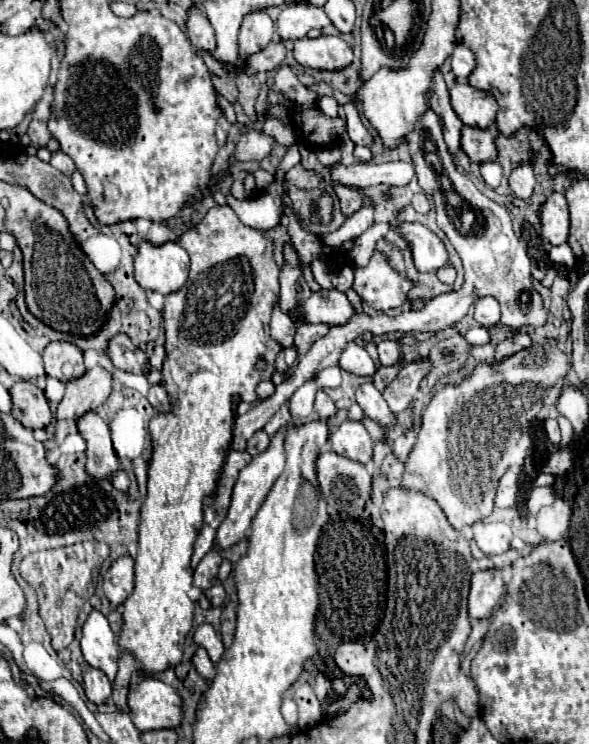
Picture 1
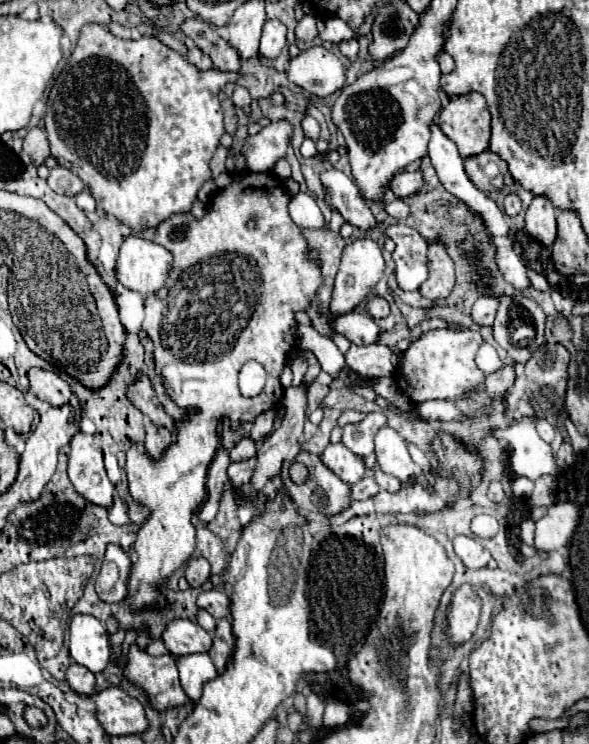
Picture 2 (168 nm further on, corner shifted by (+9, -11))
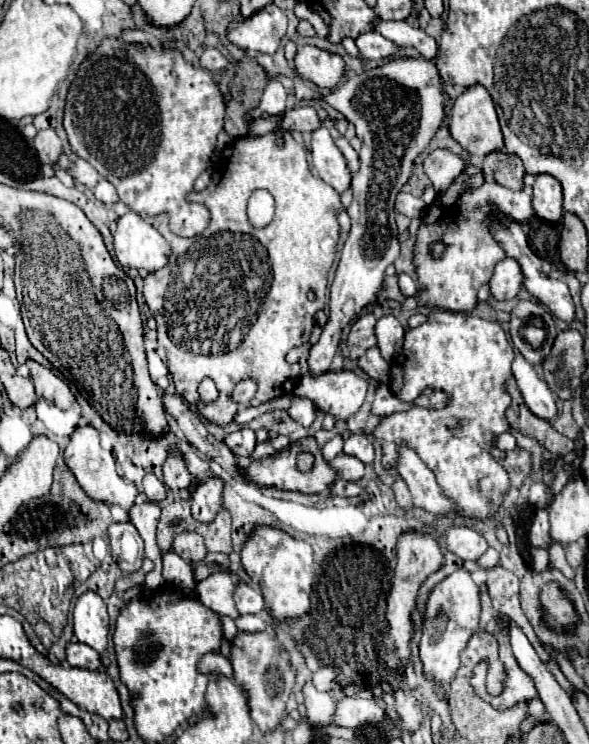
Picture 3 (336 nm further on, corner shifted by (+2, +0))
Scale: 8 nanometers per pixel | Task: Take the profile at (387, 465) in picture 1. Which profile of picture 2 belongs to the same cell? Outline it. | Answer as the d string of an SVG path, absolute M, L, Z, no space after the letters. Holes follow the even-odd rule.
M367 476L351 486L353 500L367 500L367 498L375 496L377 492L379 492L379 484L375 482L375 478L367 478Z

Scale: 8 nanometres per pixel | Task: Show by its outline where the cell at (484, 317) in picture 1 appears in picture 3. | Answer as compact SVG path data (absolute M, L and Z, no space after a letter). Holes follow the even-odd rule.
M510 257L502 259L496 265L494 275L490 279L490 291L492 291L492 295L498 301L514 299L520 289L522 289L522 269L520 269L518 261L514 261Z

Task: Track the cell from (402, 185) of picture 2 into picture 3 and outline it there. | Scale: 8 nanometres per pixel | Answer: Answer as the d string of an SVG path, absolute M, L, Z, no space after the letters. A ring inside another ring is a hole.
M436 149L424 159L426 175L430 177L436 193L446 192L462 168L462 157L458 157L452 149Z

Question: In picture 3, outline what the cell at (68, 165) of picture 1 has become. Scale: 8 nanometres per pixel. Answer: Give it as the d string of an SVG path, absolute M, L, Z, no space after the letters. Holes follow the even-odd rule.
M76 159L72 165L70 165L70 171L68 171L76 181L80 181L82 185L86 185L86 187L94 187L98 181L100 181L100 175L98 175L98 171L88 163L88 161L84 161L84 159Z

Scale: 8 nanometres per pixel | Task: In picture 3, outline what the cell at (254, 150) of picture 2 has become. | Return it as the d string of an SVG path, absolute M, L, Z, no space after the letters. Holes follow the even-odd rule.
M304 105L304 107L296 107L288 113L280 115L282 121L278 125L278 129L282 131L314 131L318 127L322 127L322 121L316 113L316 109L312 105Z

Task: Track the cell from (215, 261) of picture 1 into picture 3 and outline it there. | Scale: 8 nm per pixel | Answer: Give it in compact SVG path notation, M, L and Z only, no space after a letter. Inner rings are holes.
M274 129L274 131L270 131L270 133L266 133L266 135L260 135L260 137L244 135L244 137L234 139L232 145L226 147L226 149L220 153L220 159L218 159L216 169L214 169L214 175L212 175L212 183L214 183L214 185L212 185L212 189L208 189L208 195L204 195L204 191L202 191L202 193L190 193L190 195L188 195L188 201L206 203L206 207L210 209L210 215L212 215L212 217L210 217L210 225L204 229L204 233L196 235L194 239L184 239L184 237L178 237L178 235L170 233L170 229L168 229L168 215L162 213L162 215L154 217L154 223L152 223L152 225L154 225L154 227L162 233L162 237L170 243L172 253L170 253L170 257L168 257L168 263L166 263L162 269L146 275L146 279L144 279L144 299L146 299L146 303L148 303L148 307L150 307L152 315L154 315L154 319L156 319L156 323L158 323L158 349L156 349L156 351L158 351L160 359L166 363L166 367L168 367L172 379L174 379L176 393L178 393L180 397L184 397L188 403L196 405L198 411L206 417L208 423L228 425L228 423L234 419L234 415L238 413L238 409L240 409L240 405L236 405L236 403L230 401L230 393L232 393L232 389L236 387L236 383L240 383L240 381L244 381L244 379L256 381L258 391L256 391L254 399L250 401L252 407L258 407L258 405L262 405L262 403L266 403L266 401L272 401L272 399L276 399L276 397L280 397L280 395L290 393L290 391L294 389L294 385L298 383L298 379L300 379L300 365L298 365L298 363L290 365L290 363L286 363L284 359L286 359L286 353L288 353L292 347L300 347L300 345L308 343L310 333L312 333L314 323L316 323L316 321L314 321L314 315L316 315L318 309L324 309L324 305L326 305L326 279L328 279L332 261L334 261L334 257L336 257L336 243L338 243L338 233L340 233L338 213L344 211L344 205L340 203L338 191L336 191L334 187L326 185L320 177L316 177L316 175L310 171L310 167L306 165L306 151L304 151L304 147L294 141L294 137L292 137L290 131L282 133L282 137L280 137L280 129ZM256 189L266 189L266 191L270 191L272 197L276 199L276 215L274 215L274 221L272 221L268 227L264 227L264 229L254 229L254 227L248 223L248 217L246 217L246 201L248 201L250 193L256 191ZM246 233L250 233L252 237L246 237ZM254 237L256 237L258 241L262 241L260 247L262 247L262 245L266 247L264 253L258 251L258 249L254 249L254 247L258 247L258 245L252 245ZM266 251L268 251L268 257L270 257L270 259L266 257ZM254 257L256 257L256 259L254 259ZM260 257L266 257L266 259L264 259L264 265L258 265L258 259L260 259ZM238 267L240 267L240 271L238 271ZM264 289L268 289L268 291L264 293ZM308 289L312 289L312 291L316 293L316 301L308 301L308 297L306 297ZM254 319L256 319L256 323L254 323ZM204 377L210 377L210 379L216 383L216 387L218 387L218 391L220 391L218 401L212 401L212 403L202 403L202 401L200 401L200 397L198 397L198 383L200 383Z

